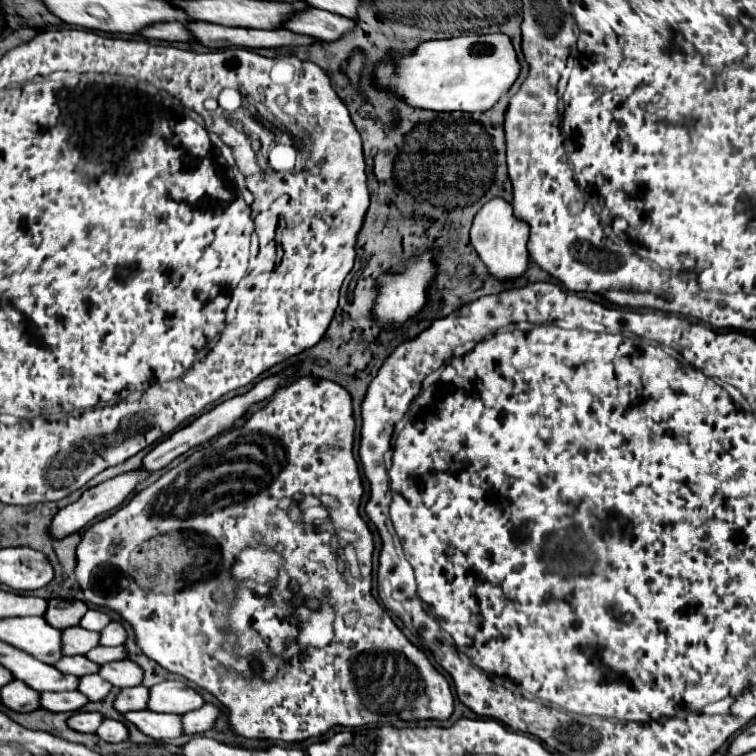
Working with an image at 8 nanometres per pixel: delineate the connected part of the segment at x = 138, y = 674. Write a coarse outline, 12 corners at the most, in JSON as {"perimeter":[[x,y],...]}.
{"perimeter":[[128,658],[104,664],[98,674],[118,688],[142,684],[144,670]]}

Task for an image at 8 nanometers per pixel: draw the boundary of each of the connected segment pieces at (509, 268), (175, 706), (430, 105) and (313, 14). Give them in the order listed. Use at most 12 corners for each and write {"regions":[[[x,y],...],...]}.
{"regions":[[[502,196],[478,210],[470,242],[492,276],[528,266],[526,222]],[[184,682],[150,688],[148,710],[186,714],[204,698]],[[506,34],[418,46],[376,68],[410,106],[486,112],[522,66]],[[304,10],[284,24],[296,34],[332,42],[356,28],[356,18]]]}

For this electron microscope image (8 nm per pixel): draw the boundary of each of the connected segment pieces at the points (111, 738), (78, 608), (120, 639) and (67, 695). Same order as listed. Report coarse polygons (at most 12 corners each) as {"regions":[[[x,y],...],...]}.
{"regions":[[[106,718],[96,734],[106,742],[128,740],[124,722]],[[48,600],[46,622],[54,628],[78,626],[88,604]],[[120,622],[100,632],[102,646],[122,646],[128,638]],[[78,690],[40,694],[50,712],[76,712],[90,700]]]}

